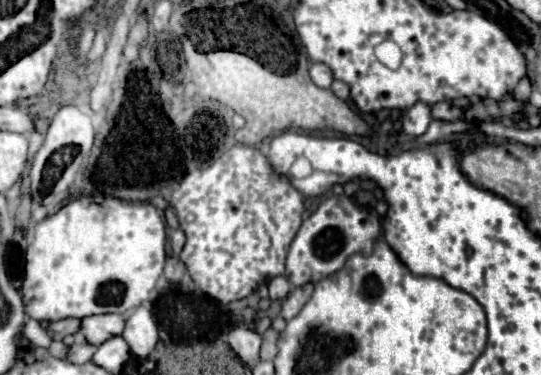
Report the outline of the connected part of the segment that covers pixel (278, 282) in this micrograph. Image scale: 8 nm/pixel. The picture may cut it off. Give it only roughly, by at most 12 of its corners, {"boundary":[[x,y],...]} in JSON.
{"boundary":[[274,276],[270,286],[272,300],[284,300],[290,292],[286,276]]}

